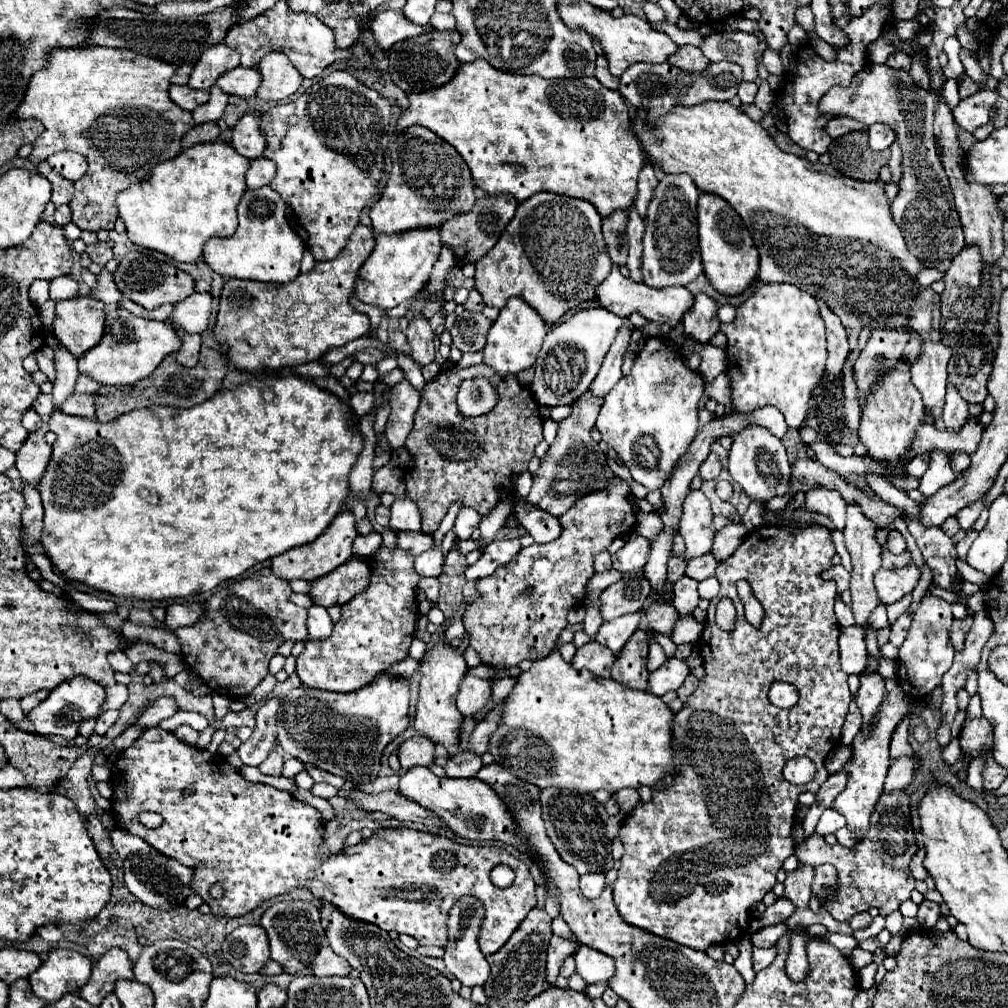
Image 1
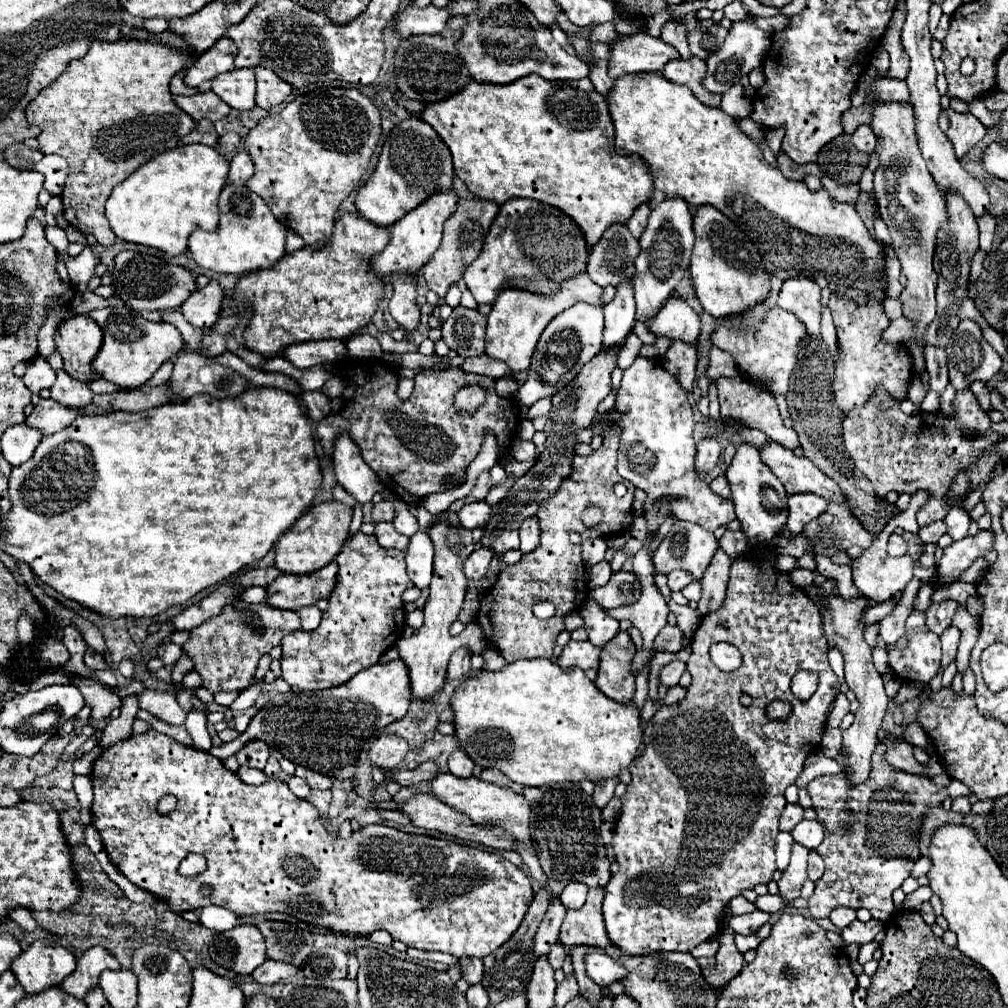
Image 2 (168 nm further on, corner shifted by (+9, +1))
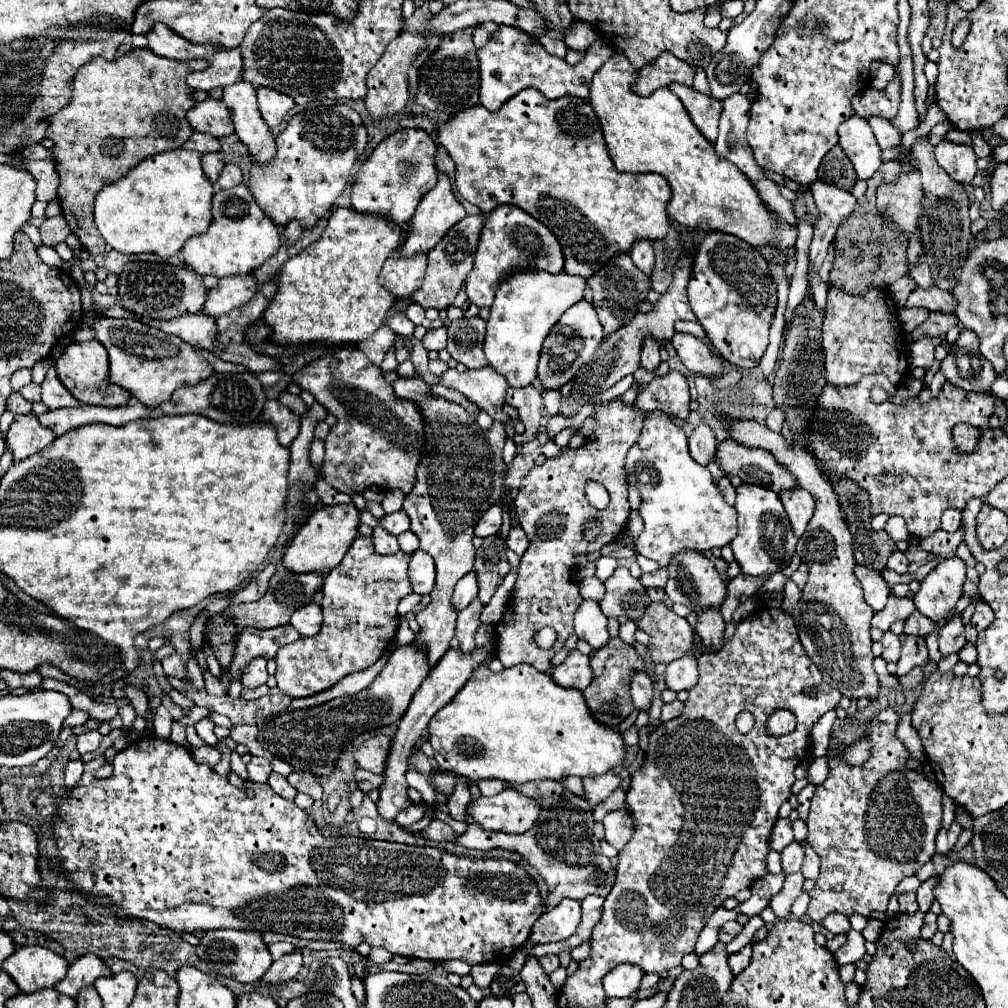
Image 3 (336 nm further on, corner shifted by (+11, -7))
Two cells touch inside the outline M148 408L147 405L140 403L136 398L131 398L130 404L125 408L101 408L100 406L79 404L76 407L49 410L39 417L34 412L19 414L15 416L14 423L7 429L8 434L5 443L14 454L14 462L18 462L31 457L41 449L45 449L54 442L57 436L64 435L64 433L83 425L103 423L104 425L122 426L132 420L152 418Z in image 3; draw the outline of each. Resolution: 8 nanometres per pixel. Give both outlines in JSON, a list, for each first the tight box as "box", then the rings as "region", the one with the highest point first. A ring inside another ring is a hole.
[{"box":[39,398,152,436],"region":[[[131,398],[125,408],[101,408],[100,406],[79,404],[76,407],[49,410],[39,416],[42,425],[52,429],[57,436],[83,425],[103,423],[104,425],[122,426],[129,421],[152,418],[147,405]]]},{"box":[6,412,57,462],"region":[[[34,412],[15,416],[14,423],[7,429],[6,445],[14,454],[14,462],[31,457],[45,449],[57,438],[52,429],[42,425]]]}]

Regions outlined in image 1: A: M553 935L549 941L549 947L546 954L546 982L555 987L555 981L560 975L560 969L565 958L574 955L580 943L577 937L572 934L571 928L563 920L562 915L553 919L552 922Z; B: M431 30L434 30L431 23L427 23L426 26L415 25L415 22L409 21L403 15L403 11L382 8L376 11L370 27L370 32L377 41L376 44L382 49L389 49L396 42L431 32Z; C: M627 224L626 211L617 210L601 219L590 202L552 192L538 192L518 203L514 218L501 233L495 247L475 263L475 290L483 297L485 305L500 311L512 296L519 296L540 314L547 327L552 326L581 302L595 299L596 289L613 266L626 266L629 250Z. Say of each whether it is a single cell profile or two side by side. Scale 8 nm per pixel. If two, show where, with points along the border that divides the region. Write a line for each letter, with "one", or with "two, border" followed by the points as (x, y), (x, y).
A: two, border (553, 935), (556, 934), (568, 938), (575, 943), (576, 948)
B: one
C: two, border (602, 219), (602, 237), (608, 258), (613, 265)

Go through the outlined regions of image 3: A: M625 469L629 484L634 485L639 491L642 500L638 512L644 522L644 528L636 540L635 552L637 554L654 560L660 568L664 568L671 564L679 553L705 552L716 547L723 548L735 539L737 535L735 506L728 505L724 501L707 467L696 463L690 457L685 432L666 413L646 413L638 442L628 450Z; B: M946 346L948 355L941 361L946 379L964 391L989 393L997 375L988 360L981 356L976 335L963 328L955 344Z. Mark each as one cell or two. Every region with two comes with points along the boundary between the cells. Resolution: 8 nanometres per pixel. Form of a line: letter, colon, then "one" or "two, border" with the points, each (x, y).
A: one
B: one

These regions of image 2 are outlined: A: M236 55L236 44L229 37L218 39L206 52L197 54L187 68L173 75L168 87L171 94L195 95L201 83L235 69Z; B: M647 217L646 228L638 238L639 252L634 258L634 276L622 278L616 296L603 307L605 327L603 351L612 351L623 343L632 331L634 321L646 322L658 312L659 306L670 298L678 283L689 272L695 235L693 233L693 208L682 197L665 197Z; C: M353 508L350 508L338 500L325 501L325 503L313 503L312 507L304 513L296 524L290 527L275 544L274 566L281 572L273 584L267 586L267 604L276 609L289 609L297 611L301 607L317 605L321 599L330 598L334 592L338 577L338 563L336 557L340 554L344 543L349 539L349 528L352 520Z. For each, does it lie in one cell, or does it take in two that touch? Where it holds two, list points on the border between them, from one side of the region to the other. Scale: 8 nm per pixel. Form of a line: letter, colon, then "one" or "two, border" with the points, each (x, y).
A: two, border (186, 68), (182, 79), (188, 86), (196, 88)
B: two, border (633, 278), (633, 297), (636, 308), (635, 319)
C: two, border (334, 560), (305, 574), (281, 574)

